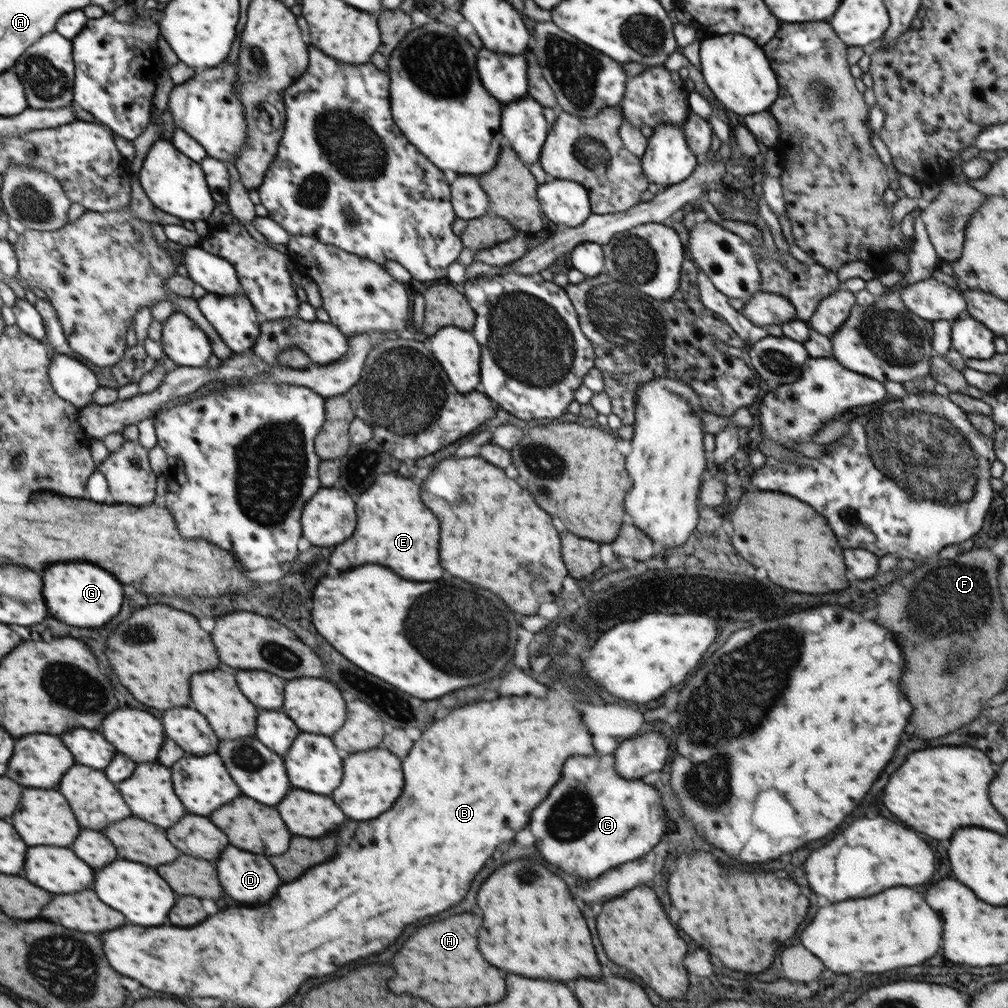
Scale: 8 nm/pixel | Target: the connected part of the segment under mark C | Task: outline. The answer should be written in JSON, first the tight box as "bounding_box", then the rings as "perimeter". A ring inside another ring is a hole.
{"bounding_box":[530,754,666,878],"perimeter":[[[594,754],[570,756],[566,760],[556,788],[552,788],[548,798],[532,812],[530,830],[536,838],[536,848],[550,864],[562,870],[572,868],[578,876],[584,878],[596,878],[610,868],[616,868],[626,861],[636,860],[648,854],[666,832],[666,821],[662,798],[654,785],[647,784],[642,778],[626,779],[622,775],[618,776],[614,770],[612,754]]]}

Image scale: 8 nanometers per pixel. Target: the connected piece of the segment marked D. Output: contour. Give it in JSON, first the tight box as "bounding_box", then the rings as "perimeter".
{"bounding_box":[218,846,280,904],"perimeter":[[[226,846],[220,854],[218,874],[222,874],[226,894],[246,904],[268,902],[280,886],[280,878],[266,856],[244,852],[234,846]]]}

